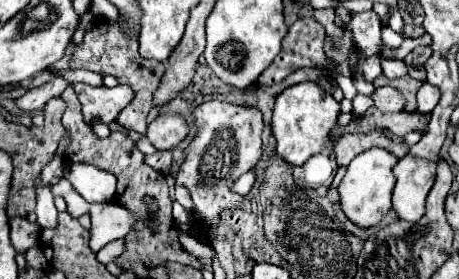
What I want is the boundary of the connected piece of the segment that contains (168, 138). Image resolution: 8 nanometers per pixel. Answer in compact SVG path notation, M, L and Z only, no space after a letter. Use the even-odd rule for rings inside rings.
M159 114L147 126L147 138L157 150L173 150L189 134L189 124L179 114Z

